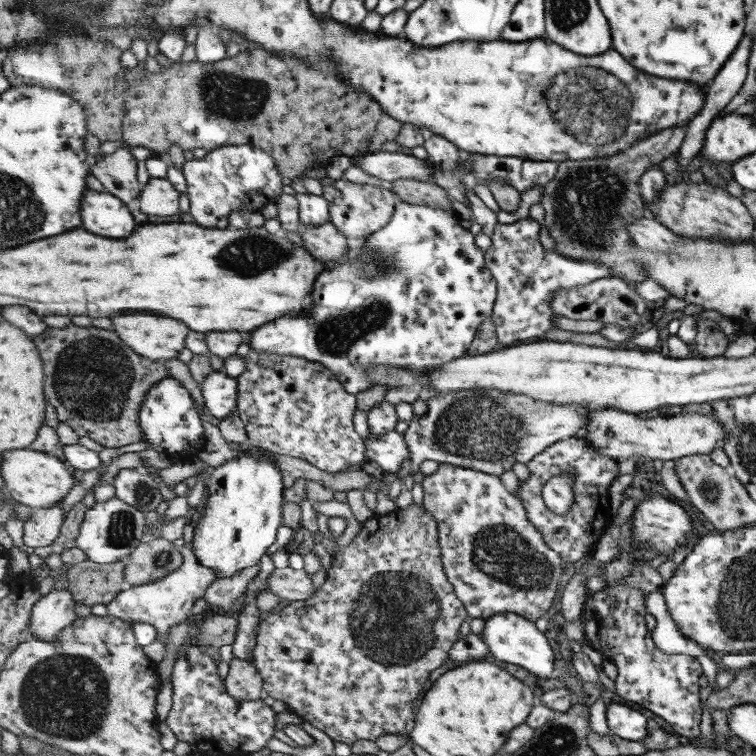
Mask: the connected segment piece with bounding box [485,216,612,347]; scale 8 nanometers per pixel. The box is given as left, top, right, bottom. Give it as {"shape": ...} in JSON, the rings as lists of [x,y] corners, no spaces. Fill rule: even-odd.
{"shape":[[[529,216],[514,223],[497,223],[491,240],[492,244],[485,251],[488,268],[492,271],[493,277],[495,277],[498,283],[498,297],[490,320],[496,326],[501,347],[513,346],[523,342],[533,342],[535,340],[546,340],[545,334],[551,328],[557,328],[551,318],[556,314],[552,309],[552,300],[558,290],[569,290],[576,286],[591,284],[598,278],[612,277],[607,266],[601,266],[601,264],[595,264],[595,262],[585,262],[585,260],[573,260],[555,251],[545,250],[543,242],[541,242],[543,240],[541,227],[542,225],[537,220],[533,220]]]}

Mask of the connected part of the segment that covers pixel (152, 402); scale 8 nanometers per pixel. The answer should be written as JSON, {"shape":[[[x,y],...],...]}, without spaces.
{"shape":[[[173,377],[164,378],[157,385],[153,385],[146,394],[142,406],[141,425],[144,430],[144,440],[153,450],[167,450],[167,452],[183,452],[189,446],[195,446],[203,440],[205,428],[201,416],[195,407],[191,392]]]}

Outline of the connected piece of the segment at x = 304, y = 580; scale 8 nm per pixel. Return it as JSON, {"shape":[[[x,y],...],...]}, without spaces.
{"shape":[[[288,566],[274,568],[266,584],[266,590],[279,596],[285,603],[311,598],[319,590],[304,569],[295,570]]]}

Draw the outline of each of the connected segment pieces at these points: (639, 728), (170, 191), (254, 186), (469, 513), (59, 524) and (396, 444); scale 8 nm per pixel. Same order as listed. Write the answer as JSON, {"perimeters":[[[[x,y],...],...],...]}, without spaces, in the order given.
{"perimeters":[[[[606,698],[606,701],[604,719],[608,732],[620,736],[623,740],[641,742],[646,735],[645,716],[628,704],[616,703],[611,698]]],[[[150,178],[150,180],[144,185],[145,190],[138,199],[140,202],[140,211],[146,216],[173,216],[179,214],[179,190],[174,188],[174,184],[168,180],[168,178]]],[[[249,144],[208,151],[201,160],[185,161],[183,172],[189,188],[189,218],[204,227],[227,228],[233,212],[261,212],[267,204],[275,205],[283,192],[283,177],[275,159]]],[[[440,463],[434,473],[424,477],[421,485],[424,507],[434,514],[439,524],[446,573],[469,616],[487,620],[497,614],[514,613],[533,623],[547,617],[556,602],[565,560],[545,542],[544,534],[529,520],[522,499],[508,492],[497,475],[449,463]]],[[[60,506],[35,509],[30,518],[23,522],[23,542],[34,551],[51,547],[61,536],[66,512]]],[[[391,431],[382,435],[371,434],[366,440],[366,456],[384,472],[399,472],[401,464],[409,458],[409,448],[403,433]]]]}

